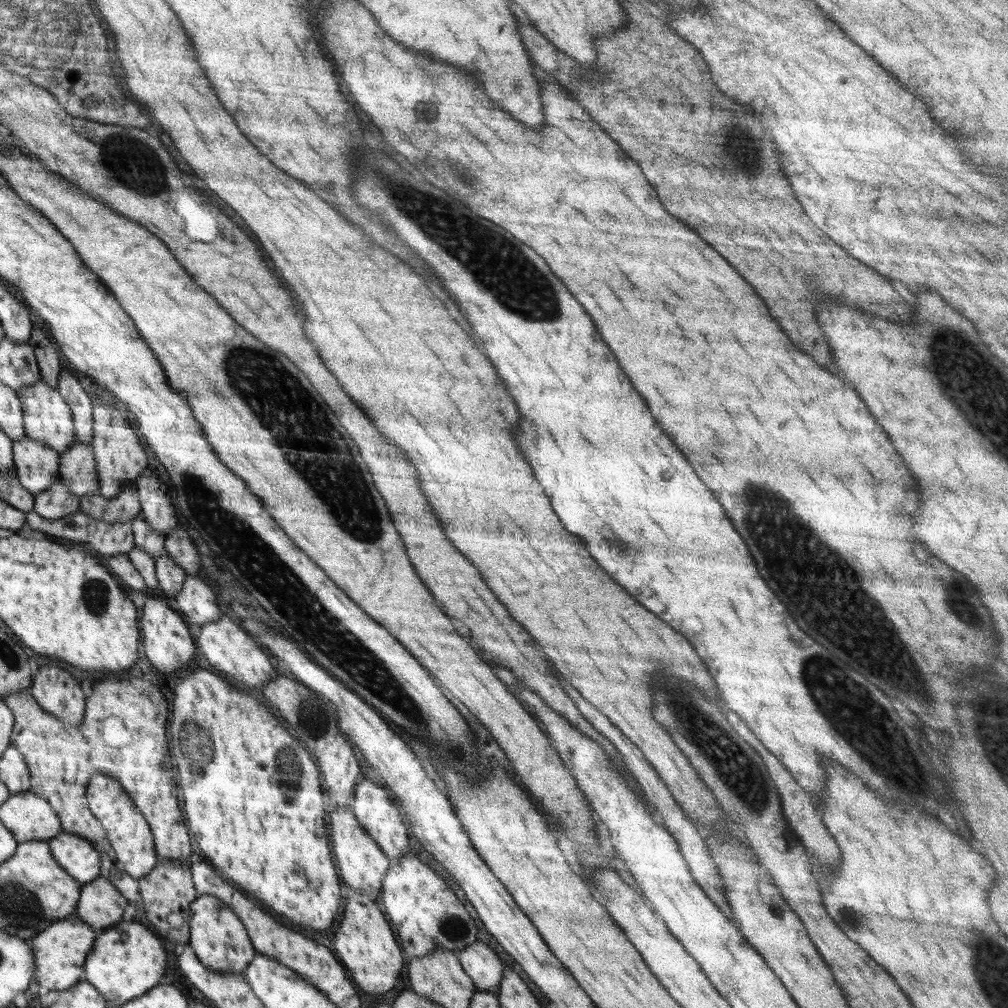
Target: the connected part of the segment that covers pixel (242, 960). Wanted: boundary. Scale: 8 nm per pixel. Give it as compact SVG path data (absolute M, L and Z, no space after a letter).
M212 895L197 896L190 905L189 916L188 944L208 970L216 974L241 974L253 961L257 952L243 922L220 898Z

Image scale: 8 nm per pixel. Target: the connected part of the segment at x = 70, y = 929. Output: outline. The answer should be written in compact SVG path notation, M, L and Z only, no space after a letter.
M76 912L42 930L42 933L30 940L30 944L37 958L37 976L34 979L40 986L40 994L70 989L81 980L86 980L85 964L96 943L93 927L84 922Z

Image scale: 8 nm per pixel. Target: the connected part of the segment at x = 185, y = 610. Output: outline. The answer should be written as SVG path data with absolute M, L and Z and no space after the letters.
M198 575L186 576L173 603L184 620L196 626L219 622L223 618L216 594Z

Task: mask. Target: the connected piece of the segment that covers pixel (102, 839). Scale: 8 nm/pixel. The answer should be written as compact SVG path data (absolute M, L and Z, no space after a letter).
M30 689L16 692L16 694L8 694L2 700L13 711L16 719L12 744L24 756L24 762L28 766L30 790L40 798L46 798L50 806L53 806L61 820L62 832L86 838L88 842L92 842L98 848L98 854L102 858L101 877L113 883L122 896L130 900L130 904L140 906L138 879L130 875L125 870L125 866L117 859L116 852L110 846L109 839L106 838L106 831L102 827L101 821L88 810L86 784L98 772L98 768L94 764L88 764L92 748L90 748L88 740L84 738L84 734L80 734L80 730L60 722L46 710L42 710L42 706L38 706Z

